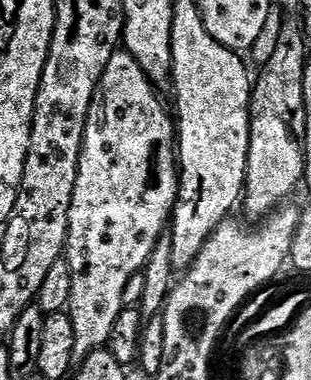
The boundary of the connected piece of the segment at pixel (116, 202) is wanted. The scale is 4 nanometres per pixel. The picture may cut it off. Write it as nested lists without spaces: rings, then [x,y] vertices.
[[[116,49],[115,54],[105,64],[105,72],[99,77],[99,83],[95,86],[93,100],[89,104],[89,116],[85,124],[85,136],[83,137],[83,147],[79,157],[79,167],[77,168],[77,180],[73,188],[73,200],[69,208],[69,232],[67,233],[67,248],[65,257],[69,264],[69,272],[73,272],[73,292],[69,296],[69,313],[73,320],[73,332],[75,333],[75,357],[82,360],[90,356],[94,350],[102,350],[110,343],[113,324],[117,324],[117,316],[125,309],[123,297],[125,296],[125,284],[133,280],[133,276],[140,273],[146,267],[147,262],[153,256],[153,248],[165,236],[169,223],[172,221],[172,210],[175,201],[178,200],[179,190],[179,169],[177,165],[177,131],[176,119],[172,111],[167,111],[165,103],[159,99],[156,83],[133,60],[133,56],[126,50]]]

